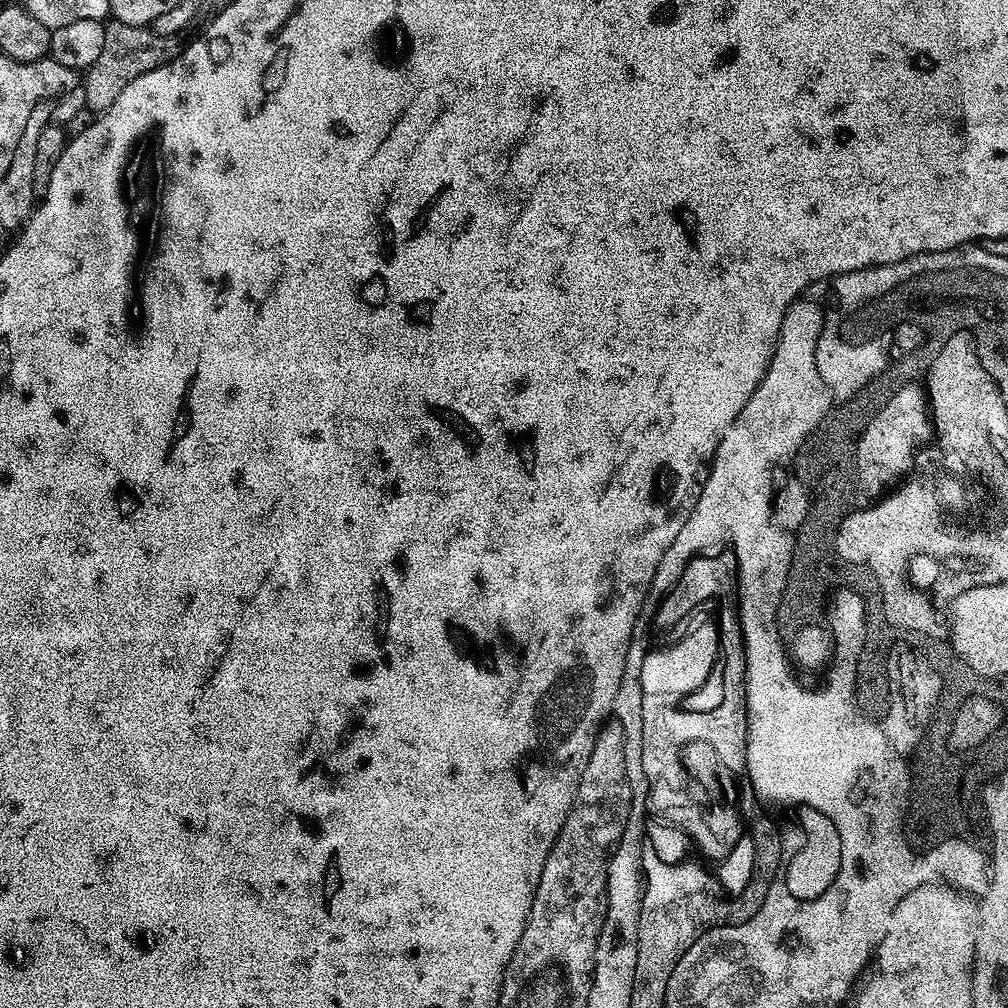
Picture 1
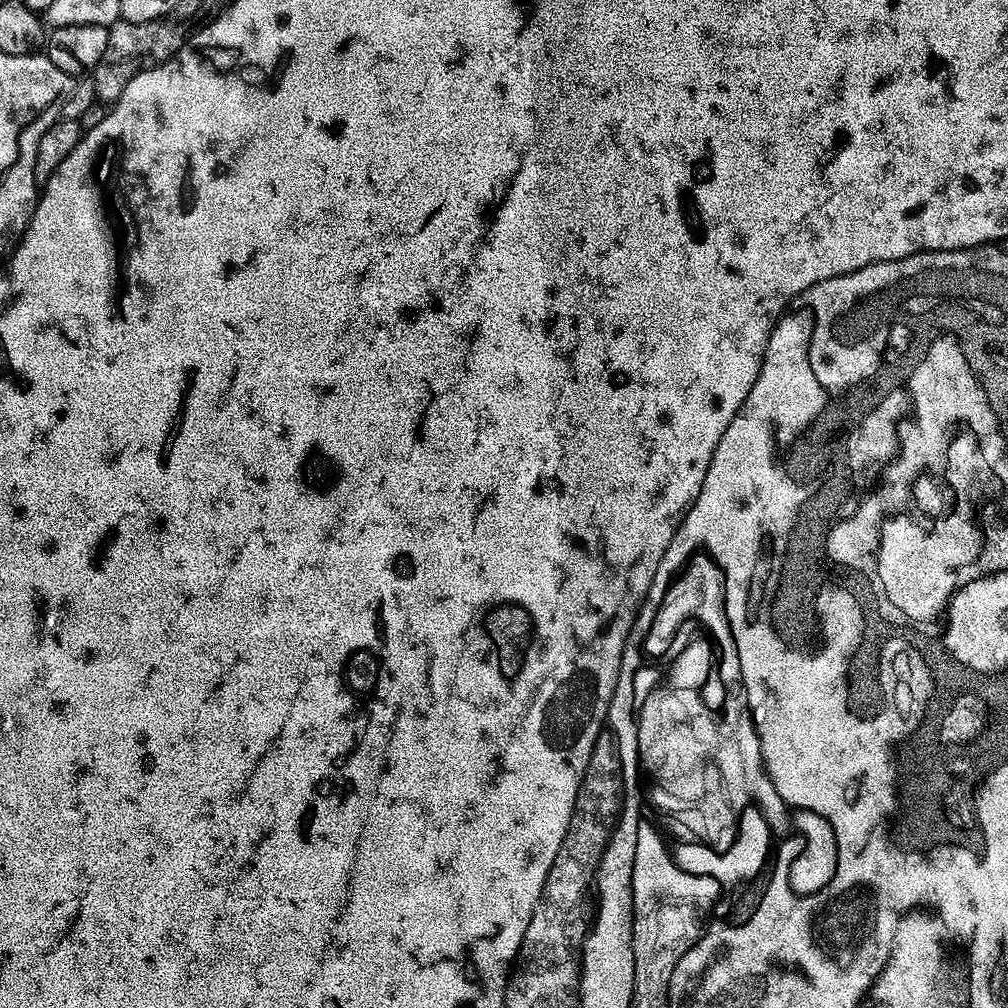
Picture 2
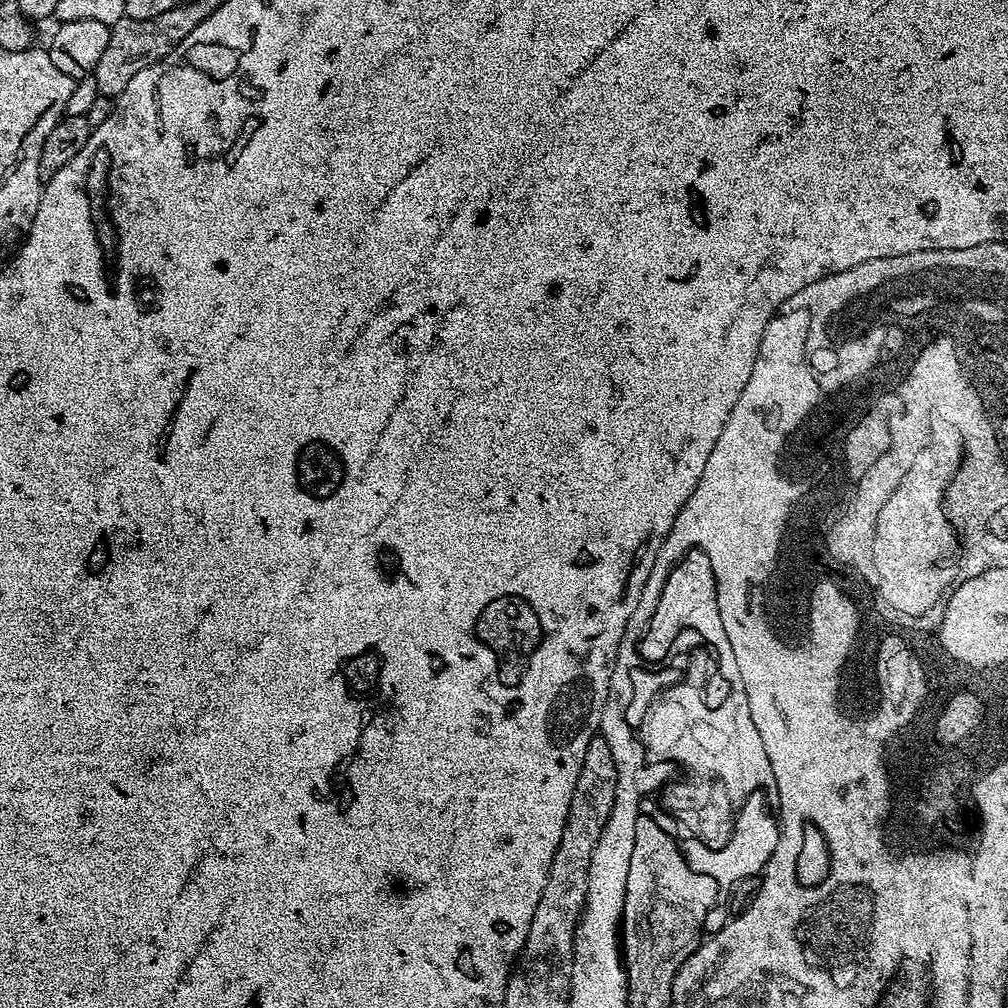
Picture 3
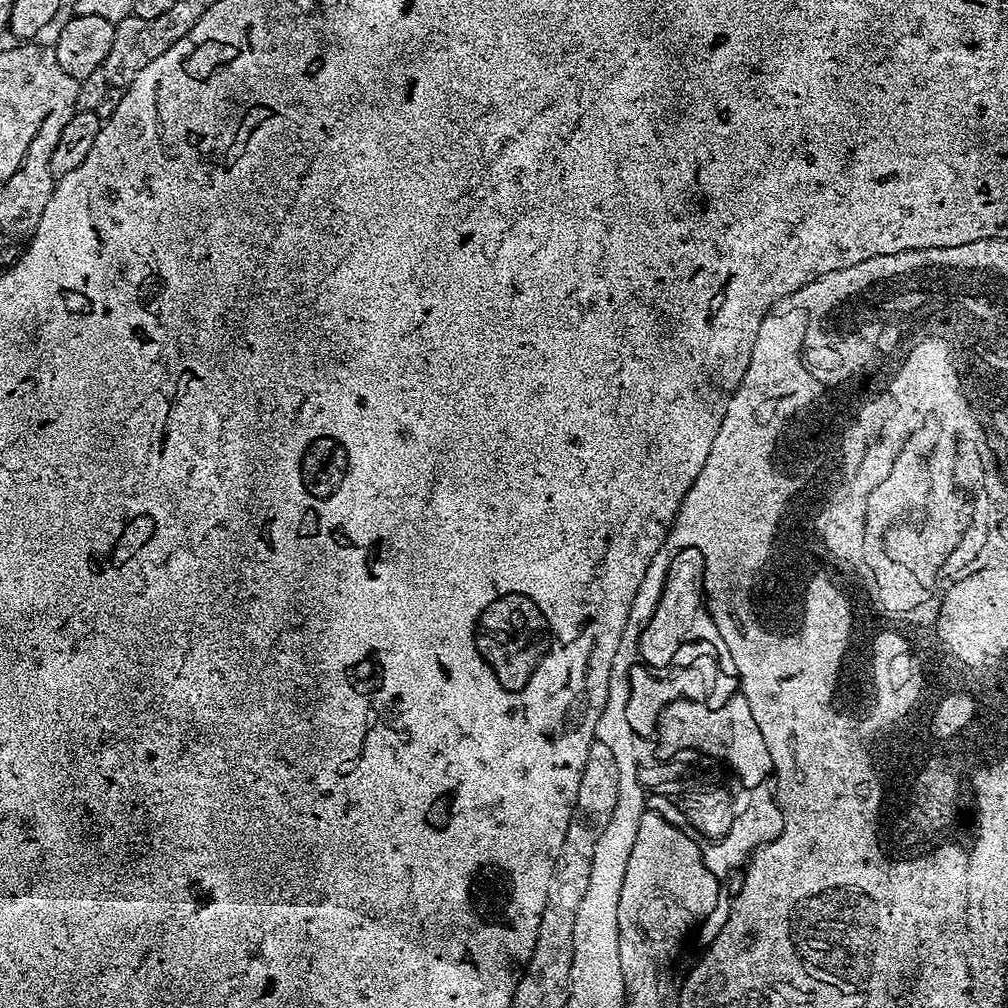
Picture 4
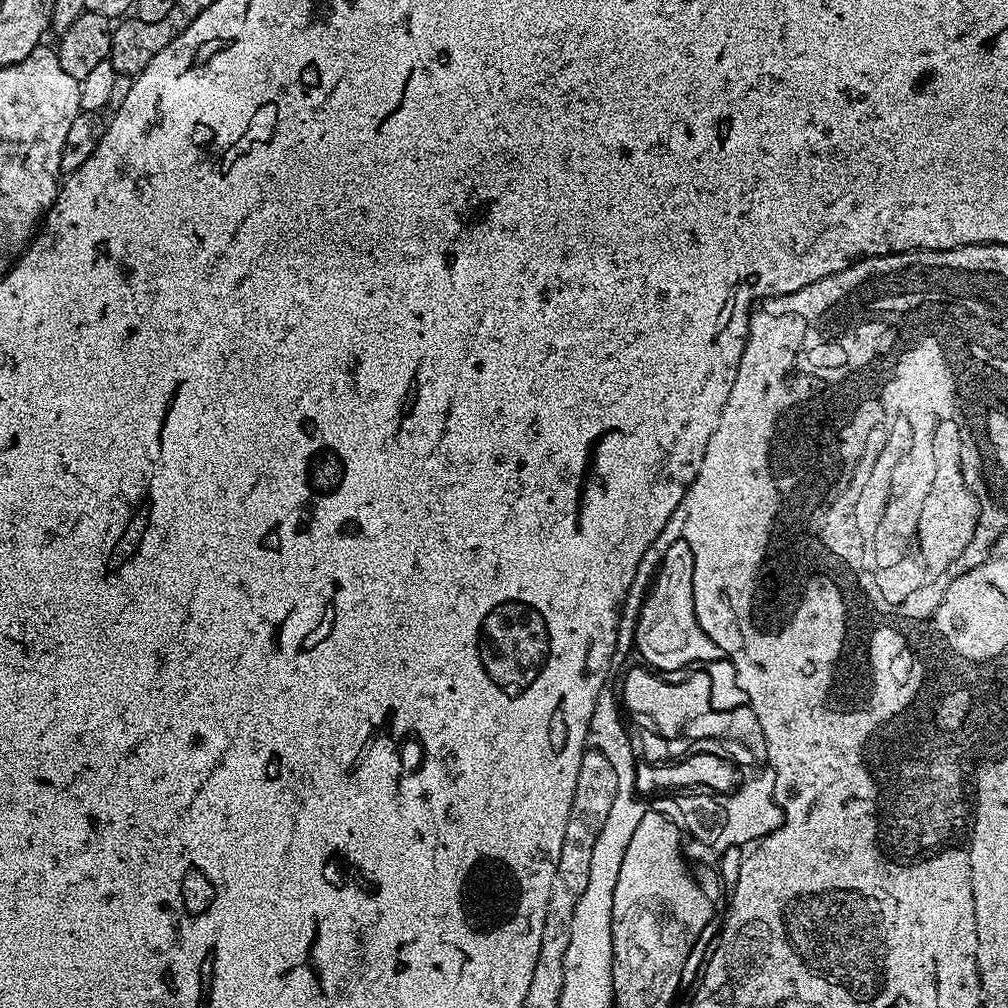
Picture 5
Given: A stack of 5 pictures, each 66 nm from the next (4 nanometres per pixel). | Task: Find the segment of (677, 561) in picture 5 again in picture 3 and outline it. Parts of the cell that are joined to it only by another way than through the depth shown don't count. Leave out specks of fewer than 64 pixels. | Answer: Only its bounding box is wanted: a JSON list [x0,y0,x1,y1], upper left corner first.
[646,554,722,658]

